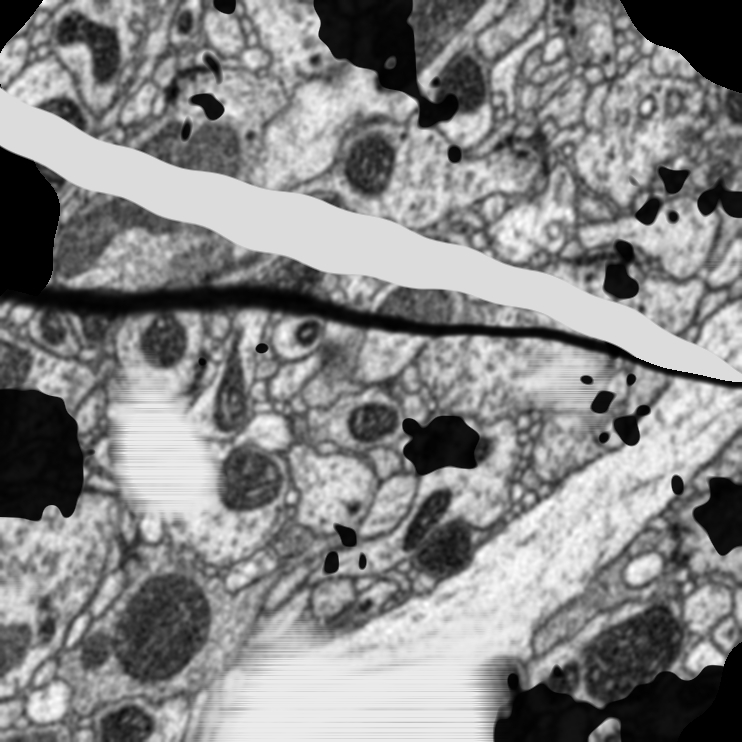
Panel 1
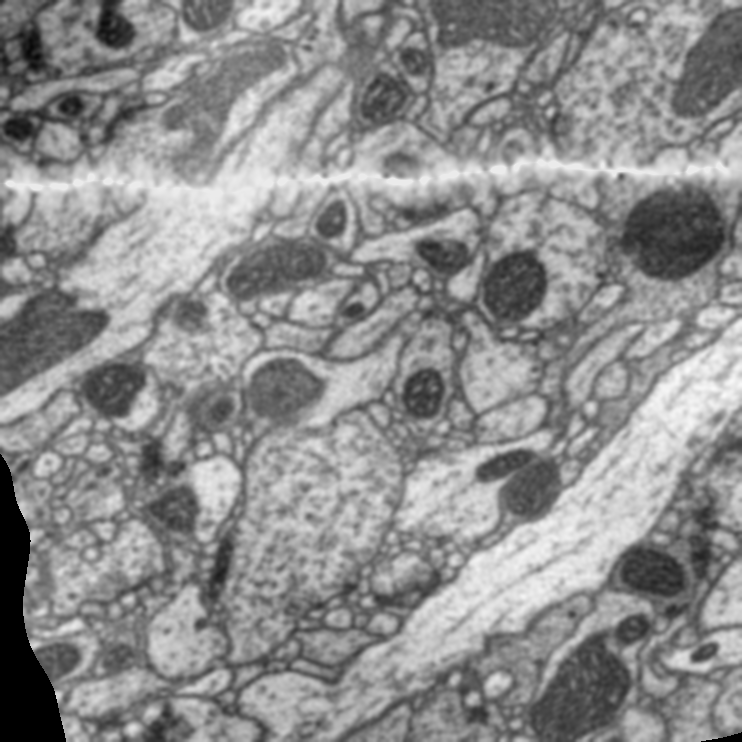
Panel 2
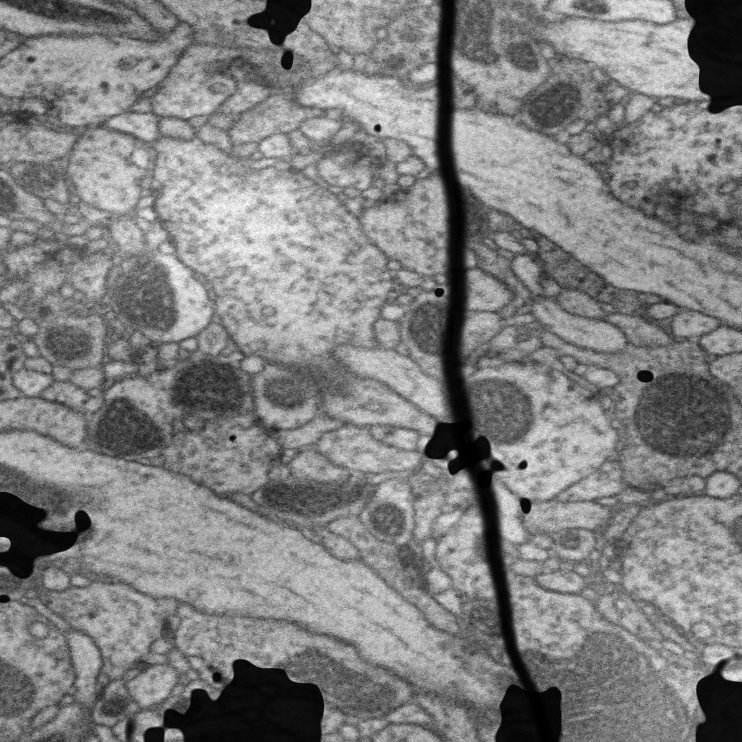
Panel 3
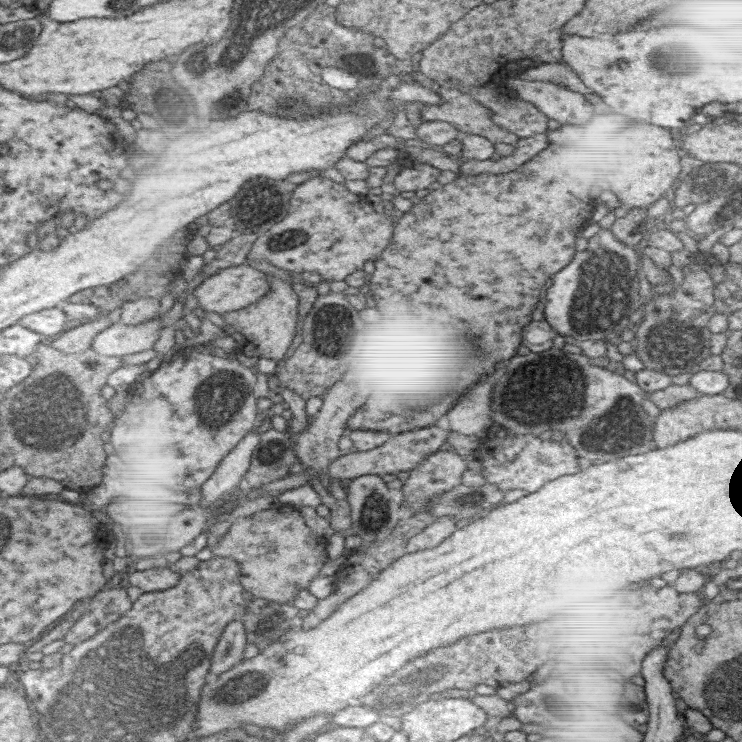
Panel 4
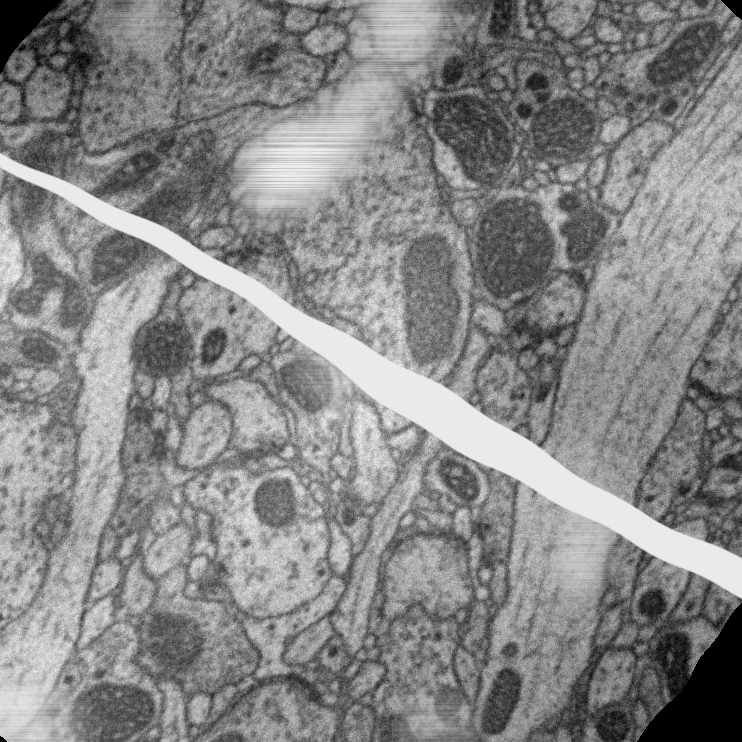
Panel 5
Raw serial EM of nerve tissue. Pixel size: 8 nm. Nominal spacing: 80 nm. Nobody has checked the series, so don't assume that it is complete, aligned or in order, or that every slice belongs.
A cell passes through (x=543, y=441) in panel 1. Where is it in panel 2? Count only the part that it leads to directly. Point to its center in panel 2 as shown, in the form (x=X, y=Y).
(x=405, y=578)

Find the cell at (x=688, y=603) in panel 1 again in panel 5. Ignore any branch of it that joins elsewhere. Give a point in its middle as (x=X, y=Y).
(x=46, y=93)

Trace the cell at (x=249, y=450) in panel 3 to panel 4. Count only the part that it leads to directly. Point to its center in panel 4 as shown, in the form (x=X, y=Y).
(x=510, y=461)

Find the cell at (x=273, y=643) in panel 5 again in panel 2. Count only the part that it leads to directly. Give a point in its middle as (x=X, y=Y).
(x=584, y=193)

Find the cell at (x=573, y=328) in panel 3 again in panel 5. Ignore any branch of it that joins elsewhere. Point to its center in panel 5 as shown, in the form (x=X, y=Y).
(x=163, y=556)

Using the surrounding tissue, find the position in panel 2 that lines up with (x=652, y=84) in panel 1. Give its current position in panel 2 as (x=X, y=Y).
(x=52, y=573)

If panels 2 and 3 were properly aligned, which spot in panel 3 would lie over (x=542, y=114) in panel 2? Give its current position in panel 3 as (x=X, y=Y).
(x=605, y=564)

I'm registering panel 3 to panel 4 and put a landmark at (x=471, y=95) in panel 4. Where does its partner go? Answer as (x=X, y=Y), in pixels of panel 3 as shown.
(x=286, y=93)

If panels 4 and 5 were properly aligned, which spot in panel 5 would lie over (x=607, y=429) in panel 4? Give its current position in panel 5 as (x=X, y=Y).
(x=582, y=230)

